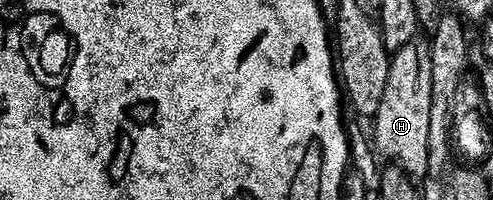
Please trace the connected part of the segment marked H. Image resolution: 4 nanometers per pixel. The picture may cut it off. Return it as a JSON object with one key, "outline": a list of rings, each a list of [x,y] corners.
{"outline":[[[414,37],[392,52],[387,86],[379,100],[379,109],[371,117],[371,143],[376,154],[404,169],[410,177],[424,176],[427,169],[427,132],[431,125],[431,57],[428,42]]]}

